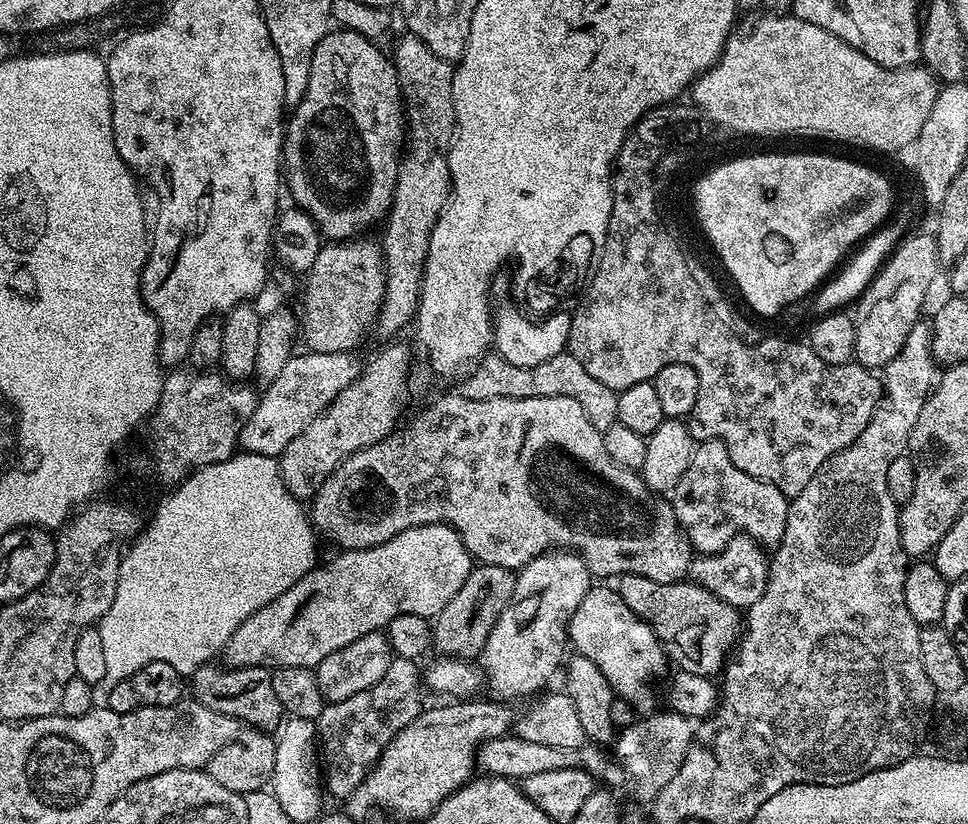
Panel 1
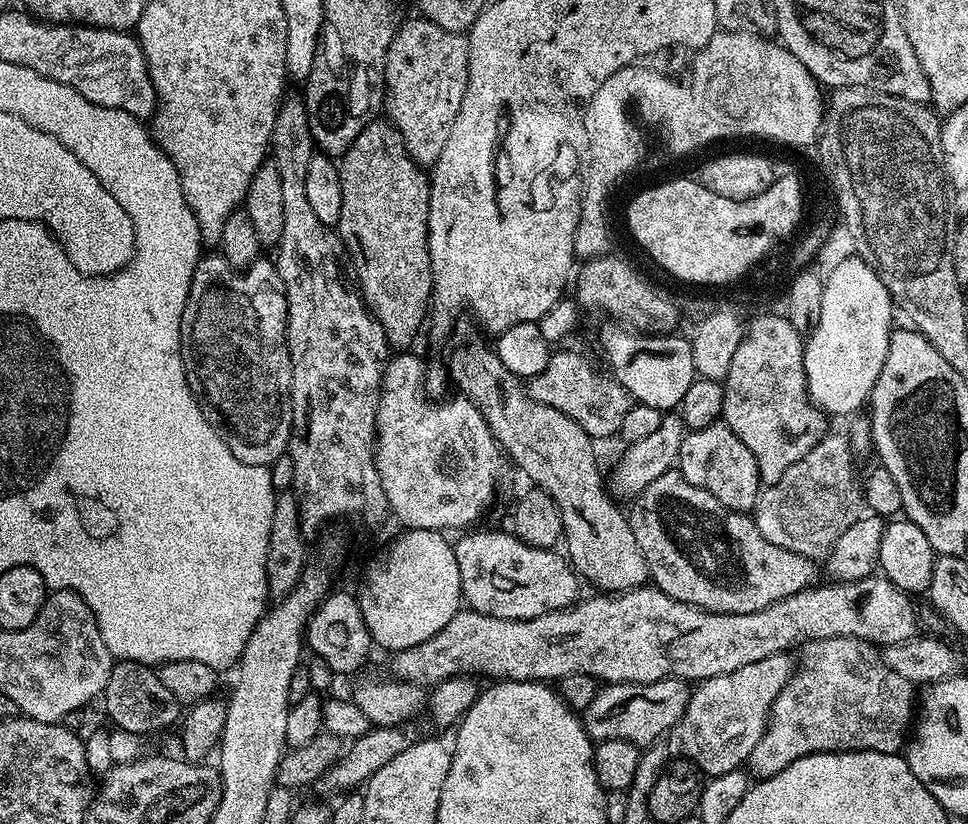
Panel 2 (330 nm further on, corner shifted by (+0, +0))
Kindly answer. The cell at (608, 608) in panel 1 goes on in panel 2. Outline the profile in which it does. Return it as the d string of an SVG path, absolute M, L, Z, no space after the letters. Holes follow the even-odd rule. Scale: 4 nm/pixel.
M468 530L463 533L464 536L459 541L455 541L454 547L456 550L456 557L458 558L458 574L462 578L462 590L464 595L462 597L463 603L467 605L473 612L481 612L487 616L494 618L506 618L507 620L529 620L530 618L538 618L544 612L553 612L559 608L570 608L573 604L577 603L578 597L581 595L580 584L577 573L574 571L571 563L563 555L559 556L559 551L551 548L535 548L526 542L522 542L516 536L513 536L511 531L504 530L504 532L472 532L476 530Z

